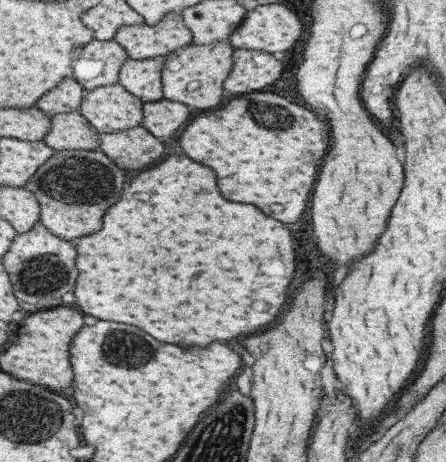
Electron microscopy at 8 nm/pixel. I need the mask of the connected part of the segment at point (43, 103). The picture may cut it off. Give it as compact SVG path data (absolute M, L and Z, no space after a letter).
M73 76L64 78L64 82L37 100L36 106L52 117L56 113L78 110L85 93L86 89Z

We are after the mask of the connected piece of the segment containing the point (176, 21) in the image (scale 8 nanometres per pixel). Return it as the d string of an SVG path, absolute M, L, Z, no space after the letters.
M168 13L157 25L121 26L113 38L120 46L125 48L127 55L132 60L148 60L148 58L162 57L170 51L189 45L193 42L190 29L185 25L183 18L178 13Z

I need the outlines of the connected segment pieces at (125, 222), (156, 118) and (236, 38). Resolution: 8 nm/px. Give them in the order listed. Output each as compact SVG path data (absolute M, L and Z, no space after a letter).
M168 156L162 162L158 162L156 166L152 166L150 170L132 178L124 186L122 198L114 206L110 206L110 210L106 210L106 214L102 218L102 230L98 230L98 234L78 238L75 249L78 250L78 258L76 258L78 280L76 280L74 296L76 296L75 304L80 306L80 310L84 310L86 314L100 318L100 320L112 320L112 322L124 322L124 324L138 326L144 332L152 334L156 340L178 344L178 346L190 346L190 344L206 346L214 340L232 340L236 336L254 334L258 330L264 330L266 326L270 326L276 320L282 304L286 302L286 288L294 276L294 246L292 246L290 230L282 222L268 218L256 206L228 202L226 198L222 198L216 188L214 170L210 170L186 156Z
M160 99L143 103L142 126L161 139L170 138L170 134L176 134L188 120L192 110L183 102Z
M280 3L261 4L254 10L247 11L241 25L229 36L229 43L235 49L263 50L273 52L292 51L292 48L300 36L302 36L302 22L296 12Z

